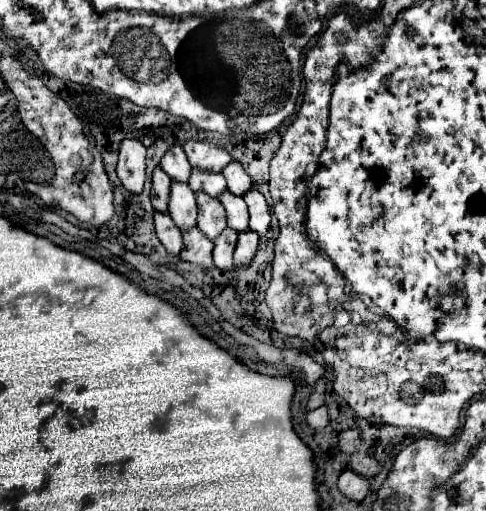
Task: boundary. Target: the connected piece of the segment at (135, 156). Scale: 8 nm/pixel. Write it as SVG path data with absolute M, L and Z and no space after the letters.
M125 137L119 145L117 175L125 189L141 193L145 183L145 145L135 137Z

